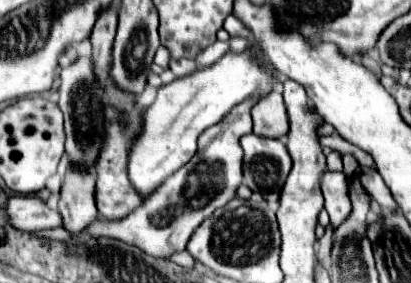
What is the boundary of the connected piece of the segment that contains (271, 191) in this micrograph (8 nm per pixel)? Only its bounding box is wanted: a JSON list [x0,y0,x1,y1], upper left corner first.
[241,133,291,201]

